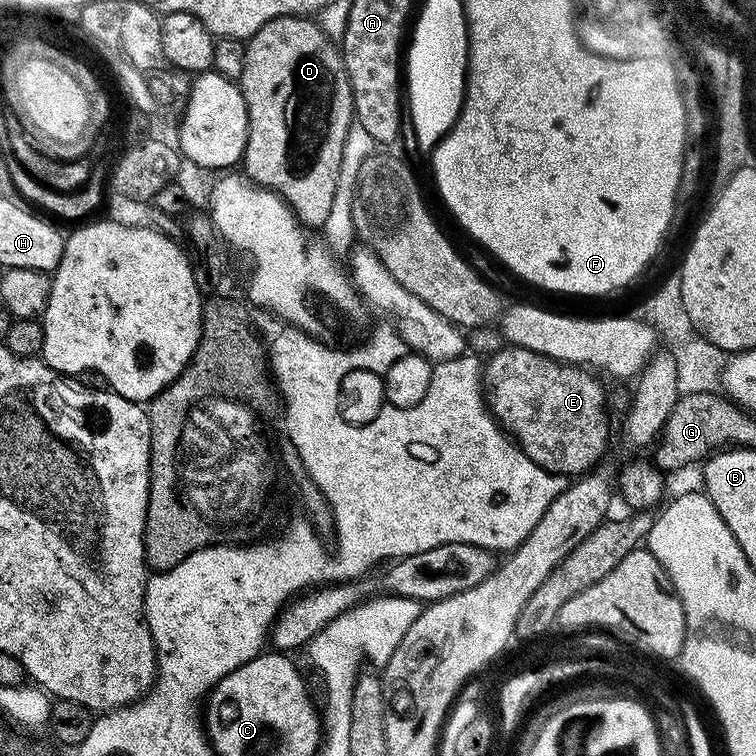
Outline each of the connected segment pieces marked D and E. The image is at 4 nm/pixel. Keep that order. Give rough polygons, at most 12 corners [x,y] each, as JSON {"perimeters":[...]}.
{"perimeters":[[[307,15],[247,37],[243,175],[323,229],[354,124]],[[504,346],[483,365],[497,425],[579,478],[608,448],[589,369]]]}

